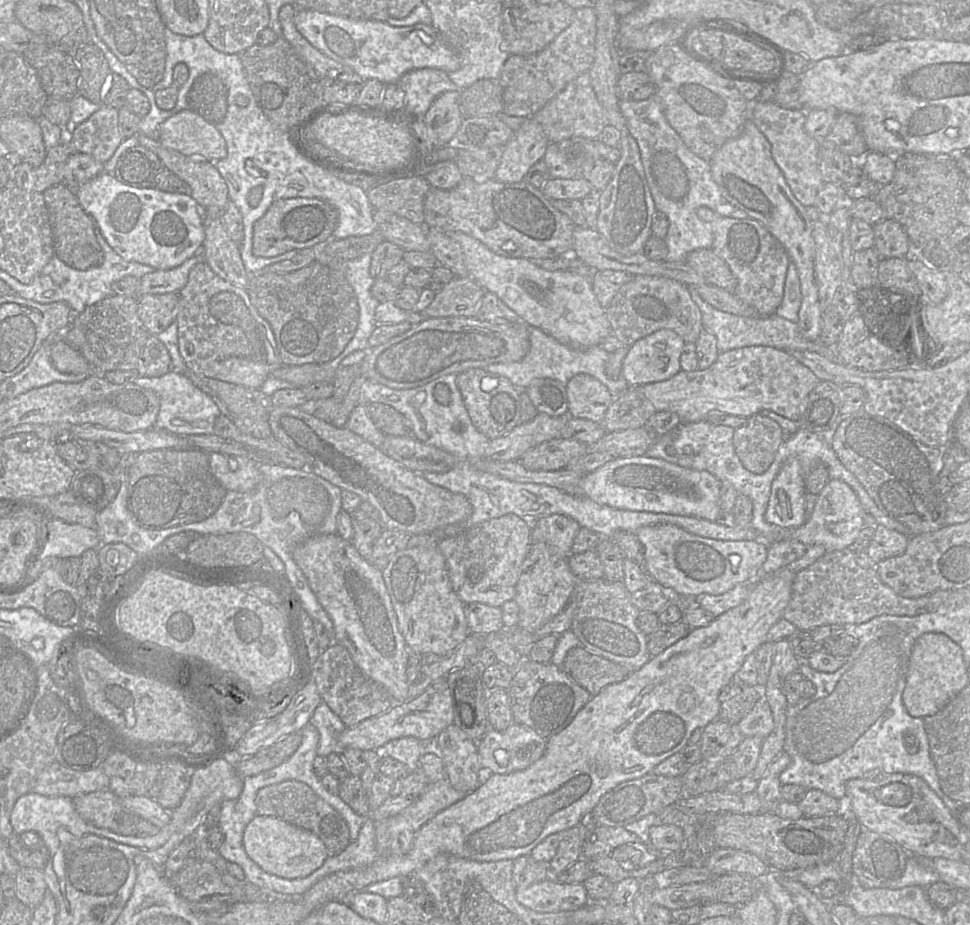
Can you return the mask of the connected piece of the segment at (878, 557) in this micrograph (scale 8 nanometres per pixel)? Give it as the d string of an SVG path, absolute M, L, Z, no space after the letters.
M878 525L867 549L868 556L876 563L902 555L908 545L909 537L895 530Z

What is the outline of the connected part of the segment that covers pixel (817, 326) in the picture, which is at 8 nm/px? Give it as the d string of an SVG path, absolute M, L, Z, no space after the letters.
M747 119L742 132L726 141L709 161L714 181L724 198L743 210L748 218L760 222L785 248L796 266L801 288L801 306L798 327L809 341L819 341L823 329L823 312L820 308L815 281L815 244L812 236L813 221L792 193L785 177L771 155L771 145L751 119Z

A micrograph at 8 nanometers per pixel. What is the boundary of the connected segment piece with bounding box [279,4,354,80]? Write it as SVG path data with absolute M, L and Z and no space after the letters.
M288 4L279 12L279 20L282 25L283 38L295 49L298 56L323 80L339 77L344 73L354 72L350 67L328 57L315 48L296 28L294 16L297 6Z

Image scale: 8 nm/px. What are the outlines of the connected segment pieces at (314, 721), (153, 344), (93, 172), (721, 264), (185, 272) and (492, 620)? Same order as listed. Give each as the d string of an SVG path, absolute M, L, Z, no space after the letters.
M325 702L315 709L310 723L319 733L317 755L326 757L334 751L341 751L338 738L346 726Z
M150 335L138 358L136 372L139 377L160 377L172 370L168 350L157 336Z
M73 152L68 158L62 184L70 189L76 189L88 180L101 174L104 163L97 161L91 155Z
M697 249L690 252L685 263L702 276L706 284L734 293L737 280L728 264L712 249Z
M190 257L182 264L168 270L154 270L147 273L140 280L140 296L145 294L179 293L187 284L191 269L201 257Z
M482 603L465 604L464 607L469 632L496 633L503 629L502 611Z

